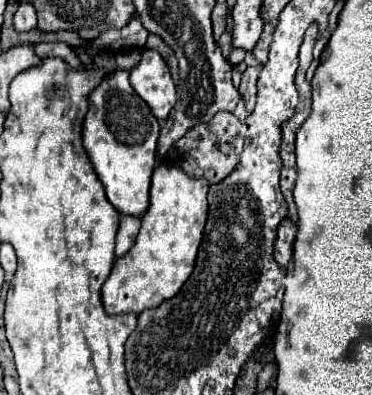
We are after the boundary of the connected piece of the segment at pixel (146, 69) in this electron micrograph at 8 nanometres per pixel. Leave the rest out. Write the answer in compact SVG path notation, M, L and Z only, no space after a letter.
M143 49L139 65L131 71L131 87L163 123L177 101L177 91L169 67L157 51Z

